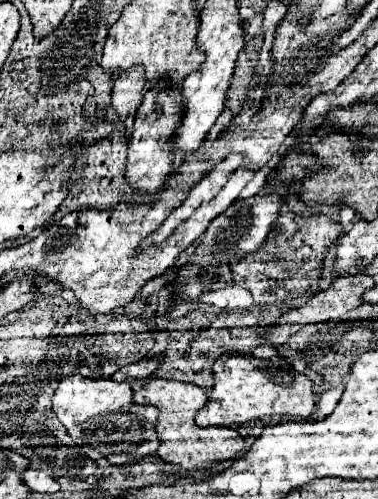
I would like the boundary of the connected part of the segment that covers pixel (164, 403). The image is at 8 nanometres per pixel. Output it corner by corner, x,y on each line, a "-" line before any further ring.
152,379
134,391
134,401
140,405
154,405
160,411
156,433
160,437
158,457
166,463
178,465
182,469
204,469
214,463
224,463
234,459
242,449
246,439
236,429
211,426
202,429
196,425
194,417
202,405
206,405
206,391
202,387
180,383
180,381
164,381

